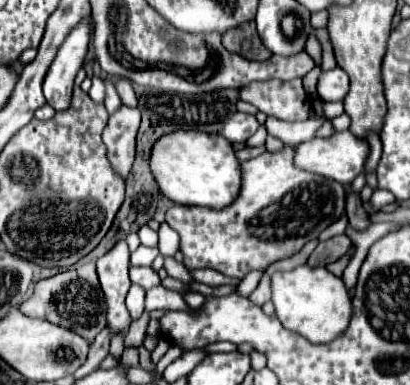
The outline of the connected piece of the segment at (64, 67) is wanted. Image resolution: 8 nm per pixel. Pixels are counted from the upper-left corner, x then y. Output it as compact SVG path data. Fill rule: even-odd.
M85 18L69 34L69 40L65 40L65 44L61 46L61 52L57 52L57 60L53 60L53 68L49 68L49 76L45 76L43 92L45 92L47 104L53 106L55 112L63 112L71 104L73 80L87 54L89 32L91 32L91 20Z

